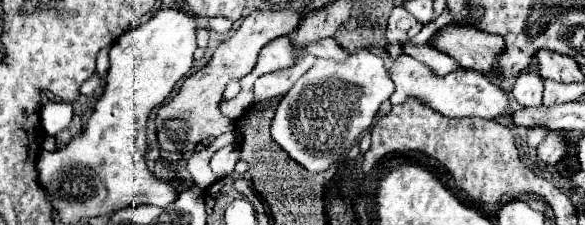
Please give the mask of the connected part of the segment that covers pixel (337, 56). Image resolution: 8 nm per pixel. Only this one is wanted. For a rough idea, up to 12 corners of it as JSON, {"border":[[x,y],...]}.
{"border":[[334,39],[308,45],[304,55],[344,61],[348,51]]}

